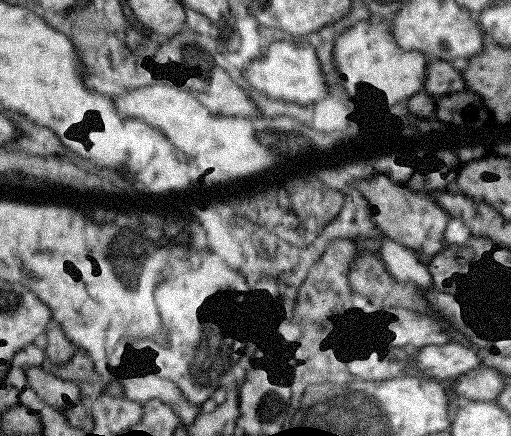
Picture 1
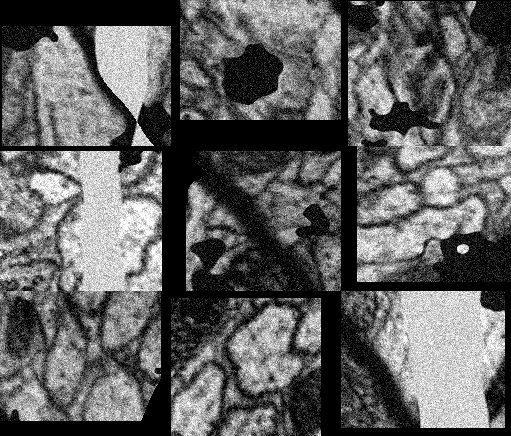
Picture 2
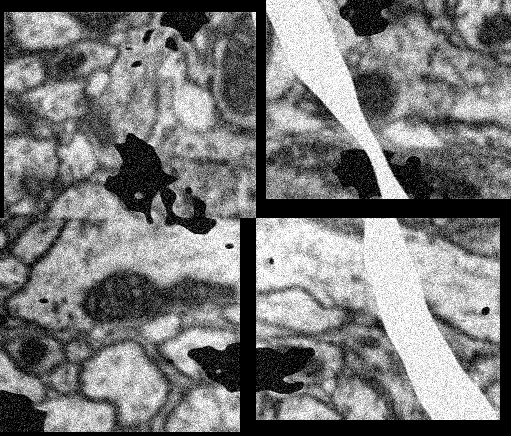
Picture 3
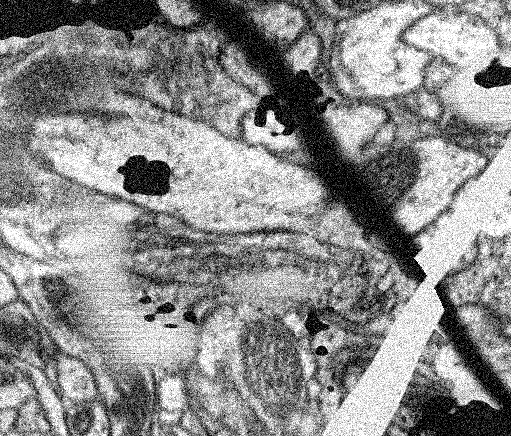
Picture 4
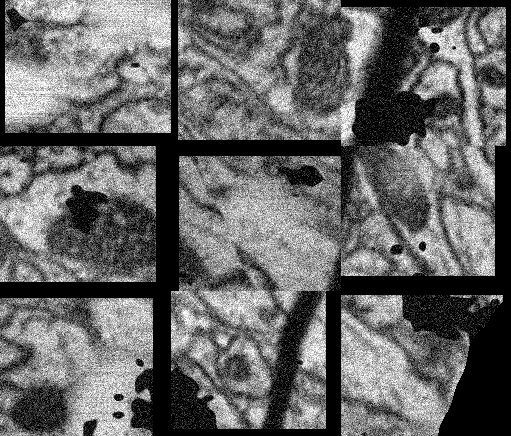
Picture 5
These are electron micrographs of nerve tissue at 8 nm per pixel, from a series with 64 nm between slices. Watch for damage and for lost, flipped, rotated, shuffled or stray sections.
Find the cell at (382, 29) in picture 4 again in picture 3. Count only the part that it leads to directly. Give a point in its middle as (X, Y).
(124, 373)

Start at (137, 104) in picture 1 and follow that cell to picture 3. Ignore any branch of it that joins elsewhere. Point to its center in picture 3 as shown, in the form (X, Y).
(294, 309)

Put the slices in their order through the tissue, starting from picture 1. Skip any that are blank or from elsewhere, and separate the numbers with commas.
1, 3, 2, 5, 4

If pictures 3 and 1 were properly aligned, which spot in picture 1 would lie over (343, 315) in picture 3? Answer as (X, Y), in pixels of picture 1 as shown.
(147, 104)

